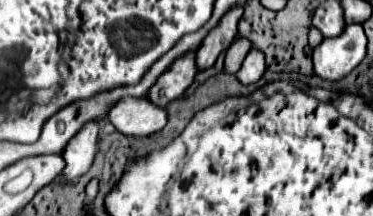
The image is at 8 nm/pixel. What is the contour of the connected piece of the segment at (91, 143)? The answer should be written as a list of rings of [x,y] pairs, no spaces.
[[[88,123],[84,131],[78,131],[64,149],[62,157],[66,161],[64,169],[64,179],[70,183],[76,183],[92,165],[94,155],[96,155],[96,143],[98,143],[98,131],[100,123]]]

